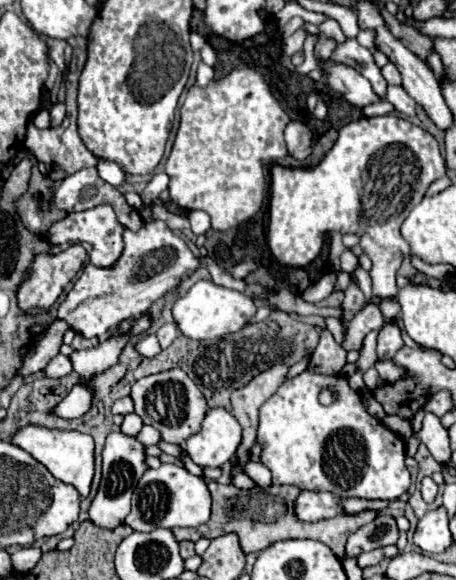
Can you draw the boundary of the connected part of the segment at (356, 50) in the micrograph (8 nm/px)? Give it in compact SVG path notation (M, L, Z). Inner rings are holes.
M347 38L345 42L337 44L335 50L331 52L331 62L345 64L345 66L357 70L359 74L363 74L371 82L377 96L381 96L381 98L385 96L387 82L381 76L381 70L377 68L377 64L375 64L375 60L371 56L371 50L363 48L355 38Z

